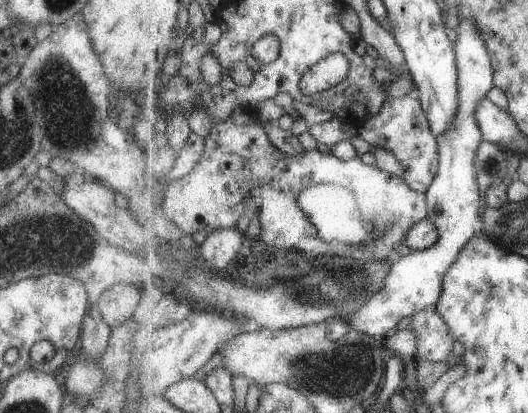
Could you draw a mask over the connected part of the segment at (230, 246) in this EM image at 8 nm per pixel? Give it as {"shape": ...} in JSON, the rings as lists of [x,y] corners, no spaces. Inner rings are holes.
{"shape":[[[237,227],[220,229],[207,236],[200,251],[205,260],[216,265],[217,271],[224,272],[224,268],[237,260],[239,251],[243,251],[245,239]]]}

